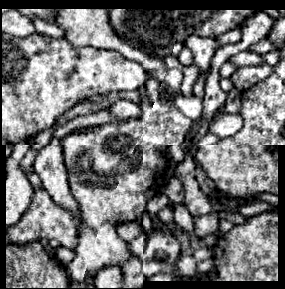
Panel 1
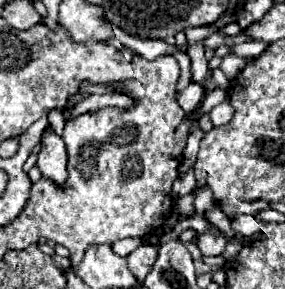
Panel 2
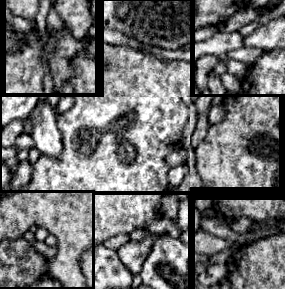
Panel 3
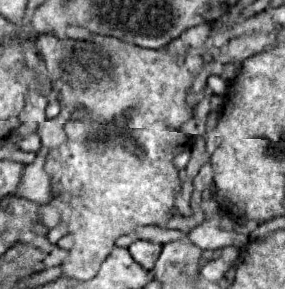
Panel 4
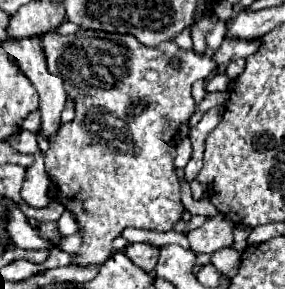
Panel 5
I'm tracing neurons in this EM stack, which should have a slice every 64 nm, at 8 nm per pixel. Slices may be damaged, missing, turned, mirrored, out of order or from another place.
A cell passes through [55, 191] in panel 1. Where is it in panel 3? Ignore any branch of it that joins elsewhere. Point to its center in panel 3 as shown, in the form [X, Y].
[46, 136]

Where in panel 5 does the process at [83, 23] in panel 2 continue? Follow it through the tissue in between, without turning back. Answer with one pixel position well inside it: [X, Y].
[41, 16]

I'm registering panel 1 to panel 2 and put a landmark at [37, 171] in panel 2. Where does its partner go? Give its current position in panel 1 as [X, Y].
[36, 169]

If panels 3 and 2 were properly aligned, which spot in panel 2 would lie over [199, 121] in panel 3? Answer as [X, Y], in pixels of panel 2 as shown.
[200, 121]

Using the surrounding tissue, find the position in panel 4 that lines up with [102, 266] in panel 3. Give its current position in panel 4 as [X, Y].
[113, 264]

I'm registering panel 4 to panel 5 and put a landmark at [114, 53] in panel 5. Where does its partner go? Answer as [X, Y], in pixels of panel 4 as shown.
[112, 56]

